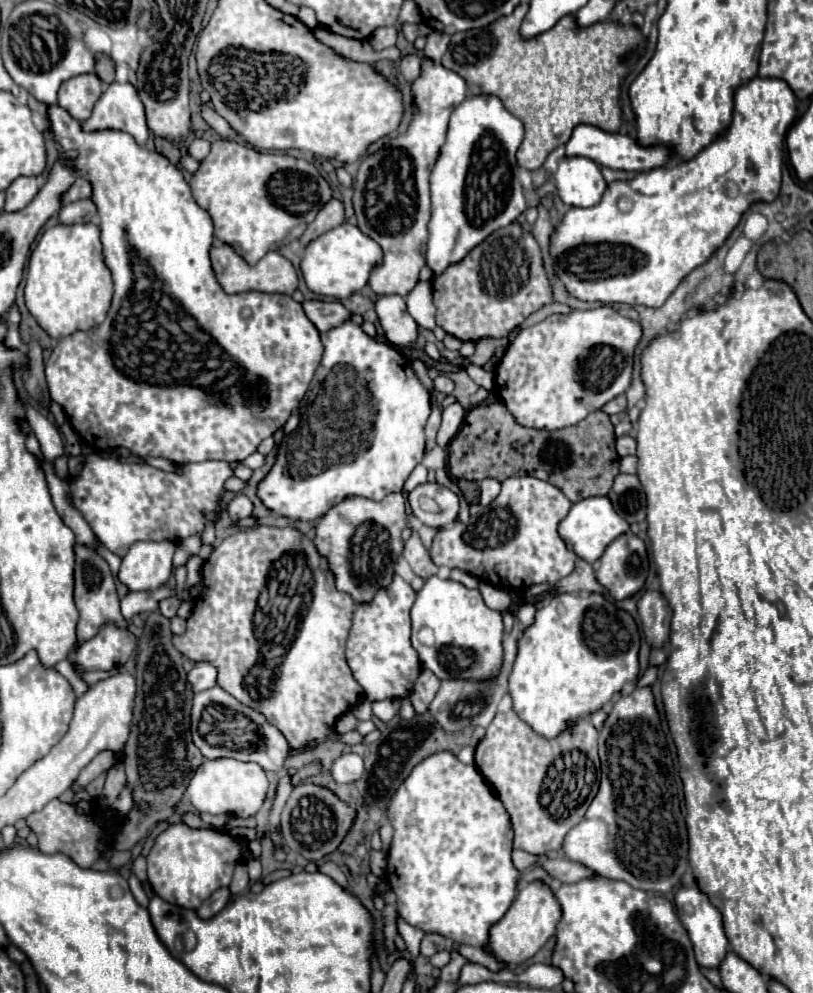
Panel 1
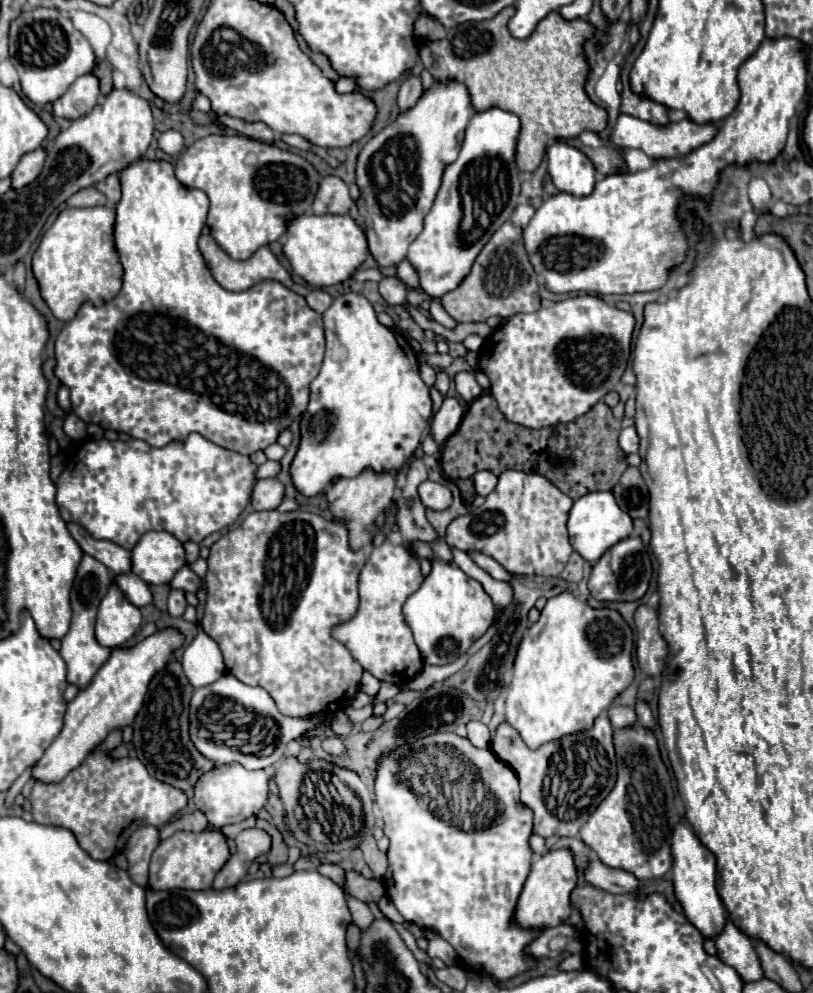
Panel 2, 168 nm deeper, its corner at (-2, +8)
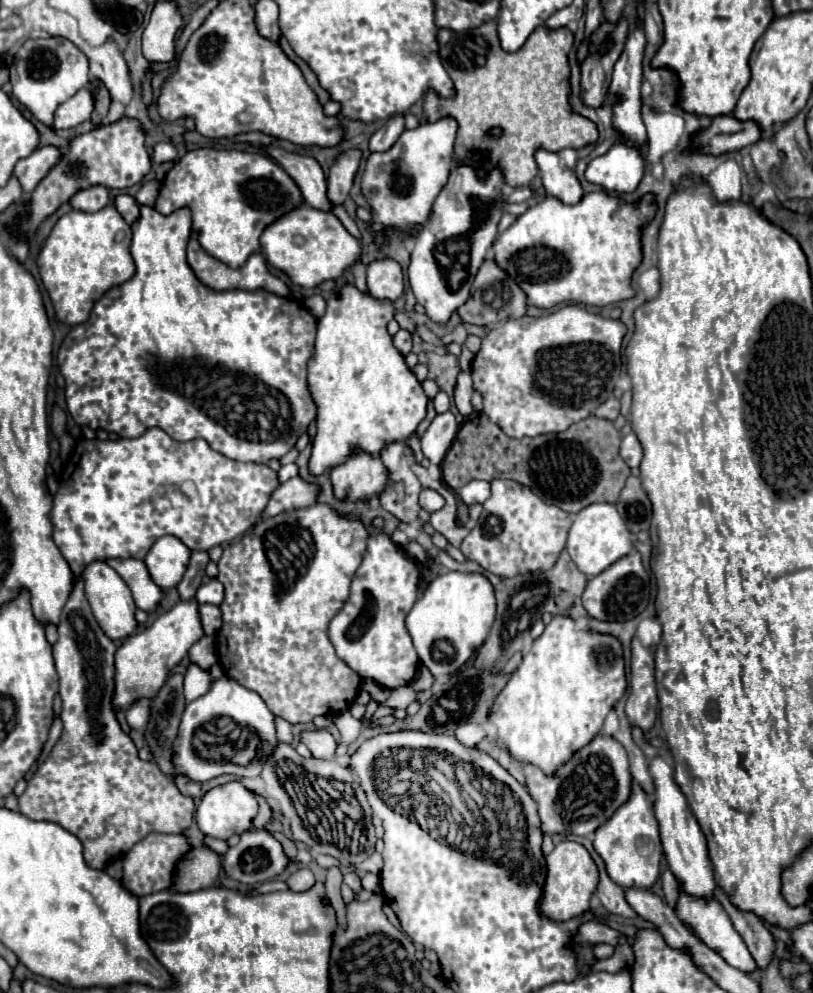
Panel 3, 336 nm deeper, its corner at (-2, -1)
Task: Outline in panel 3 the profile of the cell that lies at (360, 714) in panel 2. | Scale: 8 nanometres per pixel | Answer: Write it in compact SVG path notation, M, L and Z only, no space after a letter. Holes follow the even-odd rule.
M402 686L396 688L390 698L386 702L382 702L380 706L388 706L388 708L406 708L408 704L412 704L418 698L418 692L412 686Z

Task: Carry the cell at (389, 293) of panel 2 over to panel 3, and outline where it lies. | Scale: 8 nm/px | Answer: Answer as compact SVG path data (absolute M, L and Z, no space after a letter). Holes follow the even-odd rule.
M378 260L368 266L366 272L368 278L368 290L374 298L380 300L392 300L396 302L404 294L404 282L402 282L402 268L394 260Z

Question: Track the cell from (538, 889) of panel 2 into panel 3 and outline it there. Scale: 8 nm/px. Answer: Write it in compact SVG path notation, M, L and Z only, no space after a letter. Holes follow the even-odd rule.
M564 840L546 856L546 870L546 882L542 886L542 898L538 904L540 914L554 922L566 922L582 916L588 910L590 896L598 884L598 868L588 850L582 844Z

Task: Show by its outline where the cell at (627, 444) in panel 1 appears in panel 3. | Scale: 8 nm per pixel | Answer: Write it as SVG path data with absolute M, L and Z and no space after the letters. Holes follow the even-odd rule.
M628 434L622 438L622 444L620 444L620 456L624 458L624 462L632 468L632 466L638 466L640 460L642 460L642 446L636 438L636 434Z

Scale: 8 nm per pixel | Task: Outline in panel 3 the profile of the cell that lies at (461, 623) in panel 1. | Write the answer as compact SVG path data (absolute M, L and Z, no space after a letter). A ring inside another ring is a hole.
M446 572L432 580L426 592L416 600L406 616L406 628L412 636L420 662L436 678L442 674L454 674L476 652L488 636L494 614L494 588L484 576Z

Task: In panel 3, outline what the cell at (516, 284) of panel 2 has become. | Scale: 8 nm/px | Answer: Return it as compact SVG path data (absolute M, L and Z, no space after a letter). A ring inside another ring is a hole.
M486 258L474 278L472 294L470 294L468 302L464 306L460 306L456 312L460 314L464 324L490 326L490 324L496 324L502 320L522 318L526 314L526 306L528 306L526 302L528 302L528 298L526 298L524 290L520 290L520 286L516 286L516 282L512 282L512 278L508 278L508 274L504 274L504 270L500 270L500 266L496 266L494 258Z

